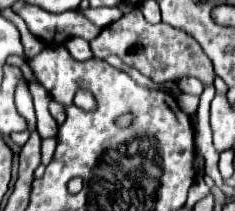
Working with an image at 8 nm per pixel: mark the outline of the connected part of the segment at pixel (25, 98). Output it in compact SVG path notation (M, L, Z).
M22 78L22 82L18 84L18 92L16 92L16 108L18 112L26 118L28 122L28 130L34 130L34 104L32 104L32 94L28 90L28 80Z

